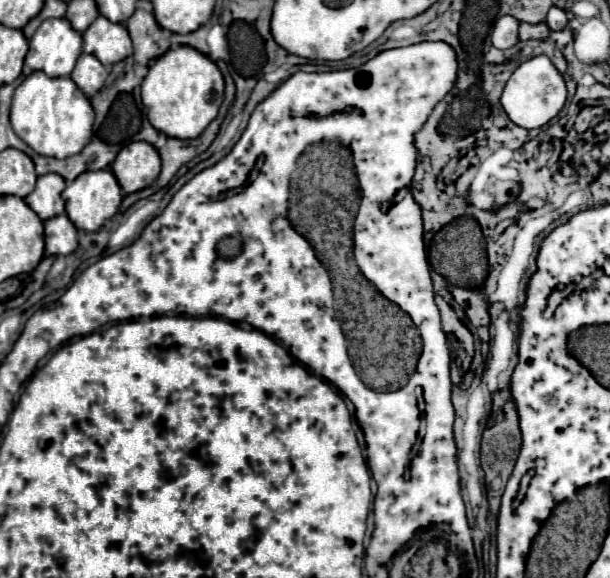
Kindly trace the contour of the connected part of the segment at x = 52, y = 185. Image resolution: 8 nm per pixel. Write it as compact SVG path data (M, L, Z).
M47 173L37 177L37 185L31 195L25 197L25 203L45 221L55 215L65 213L65 203L61 199L61 191L65 189L65 181L61 175Z

